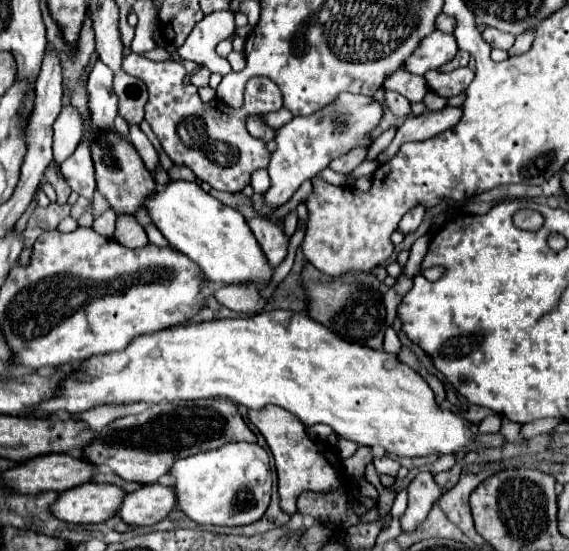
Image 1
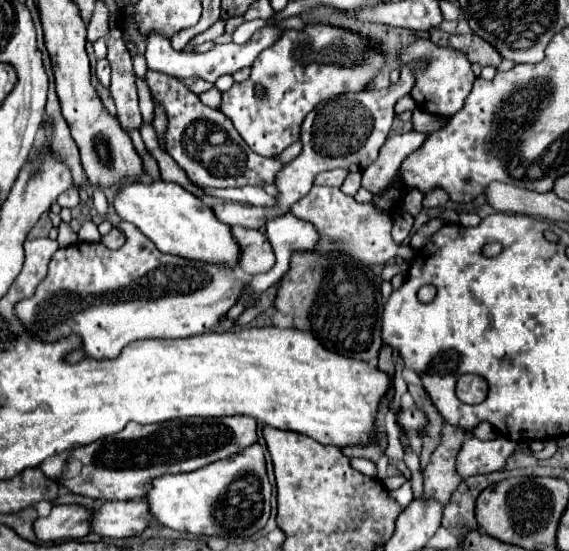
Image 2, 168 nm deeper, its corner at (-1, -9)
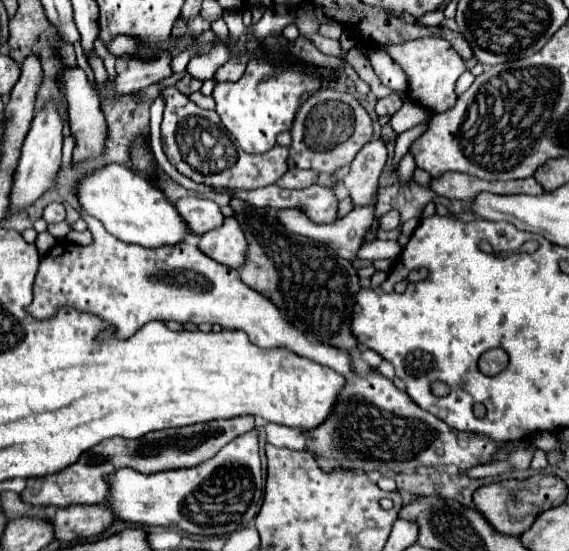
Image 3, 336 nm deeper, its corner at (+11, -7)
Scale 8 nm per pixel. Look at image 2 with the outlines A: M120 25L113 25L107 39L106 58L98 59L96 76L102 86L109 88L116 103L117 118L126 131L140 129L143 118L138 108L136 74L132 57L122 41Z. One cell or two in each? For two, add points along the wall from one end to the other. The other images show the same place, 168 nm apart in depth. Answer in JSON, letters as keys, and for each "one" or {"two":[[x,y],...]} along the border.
{"A":{"two":[[107,58],[110,67],[109,87]]}}

